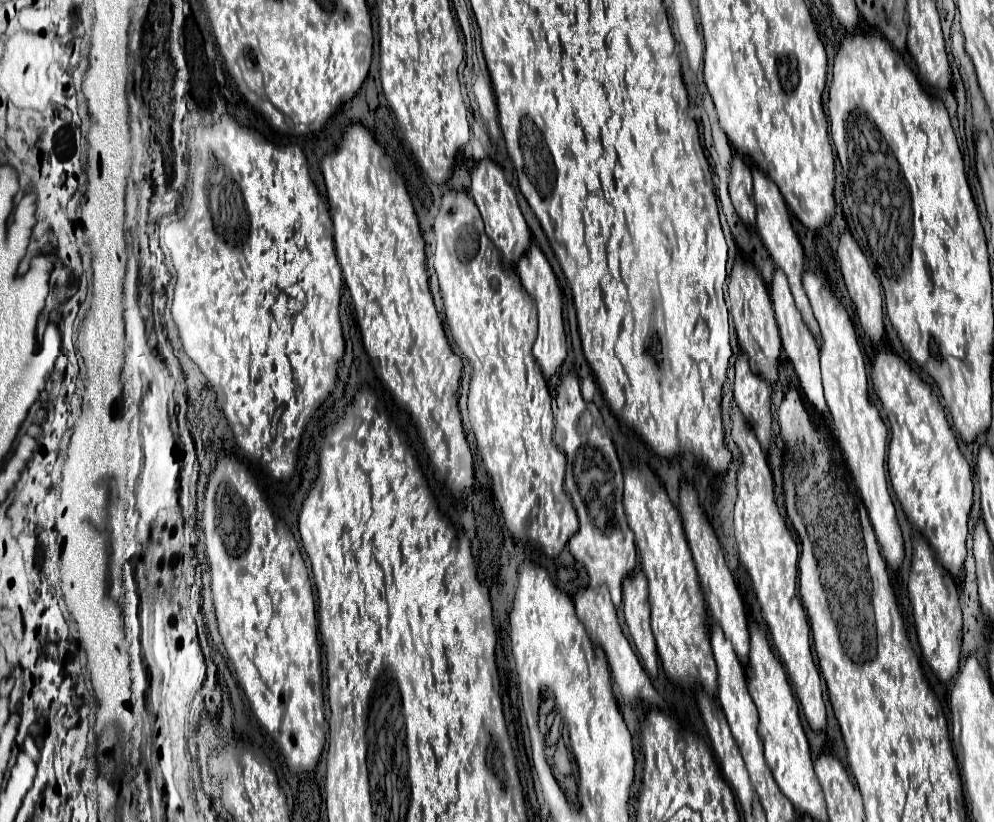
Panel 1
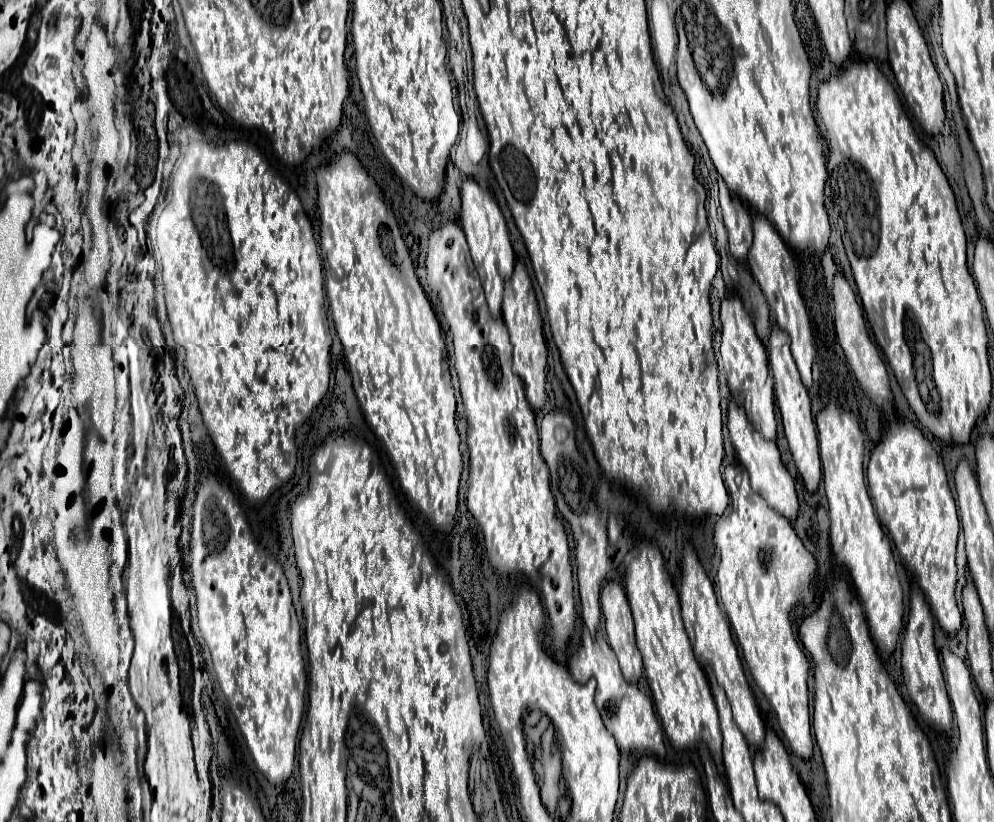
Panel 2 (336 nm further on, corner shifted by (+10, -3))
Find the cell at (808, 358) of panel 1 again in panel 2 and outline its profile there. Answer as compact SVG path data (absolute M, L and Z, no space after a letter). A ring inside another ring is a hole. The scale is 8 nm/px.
M773 326L773 330L771 330L767 350L769 350L769 366L773 372L773 380L775 380L775 402L781 410L781 420L783 420L785 436L789 442L789 450L793 454L793 460L799 468L799 474L801 474L807 490L815 492L819 486L819 480L821 480L821 456L819 456L817 428L815 428L813 414L811 414L811 398L807 394L807 388L801 382L799 370L797 370L795 360L793 360L790 338L777 326Z

